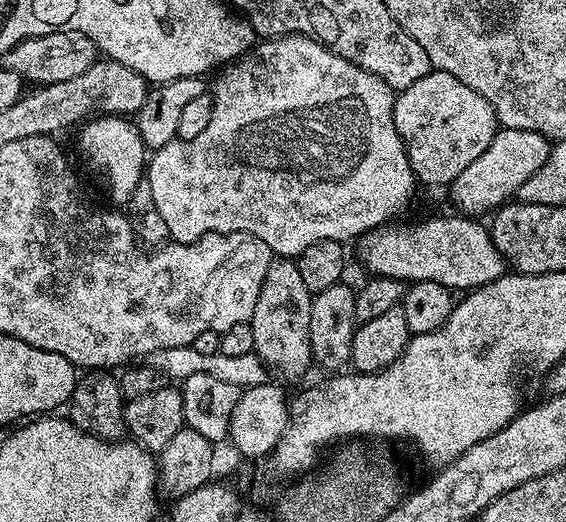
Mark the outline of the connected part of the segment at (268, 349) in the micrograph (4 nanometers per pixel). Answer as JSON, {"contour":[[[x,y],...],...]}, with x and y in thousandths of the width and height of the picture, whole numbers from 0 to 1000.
{"contour":[[[484,494],[472,510],[472,533],[465,533],[465,556],[458,556],[458,573],[451,579],[447,605],[438,621],[451,640],[447,672],[468,697],[470,707],[498,713],[504,720],[532,720],[553,697],[553,672],[546,642],[549,640],[549,579],[555,561],[542,556],[528,510],[518,494]]]}

